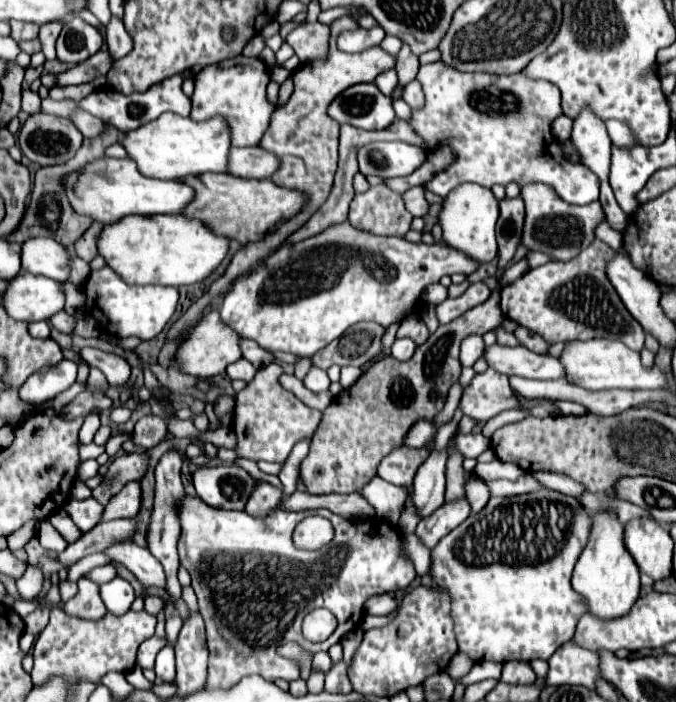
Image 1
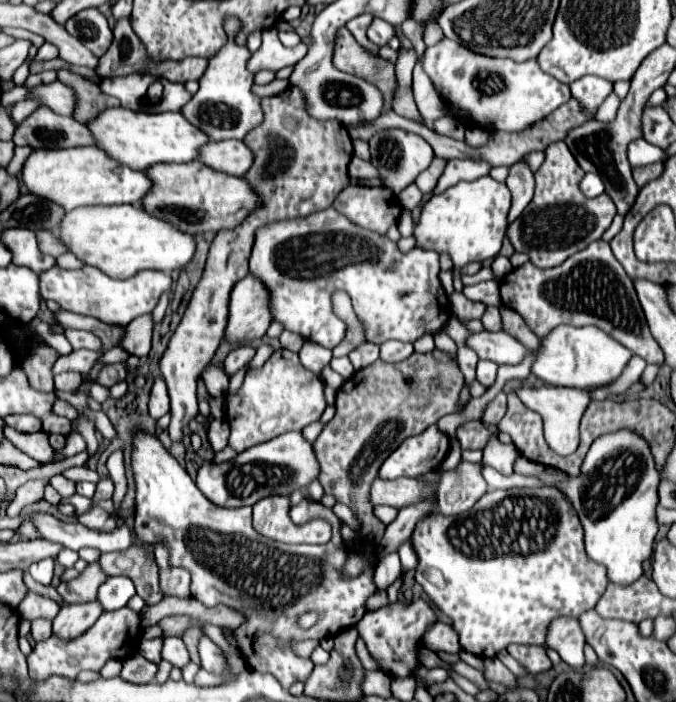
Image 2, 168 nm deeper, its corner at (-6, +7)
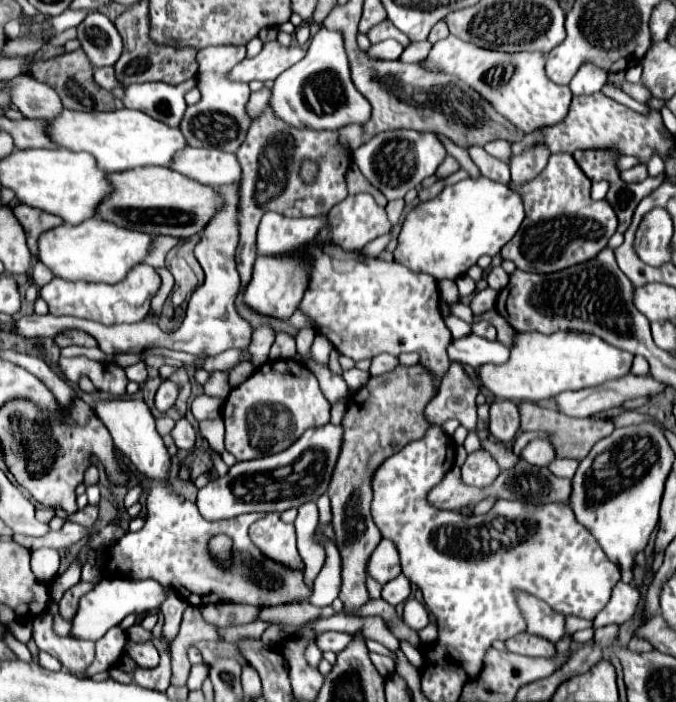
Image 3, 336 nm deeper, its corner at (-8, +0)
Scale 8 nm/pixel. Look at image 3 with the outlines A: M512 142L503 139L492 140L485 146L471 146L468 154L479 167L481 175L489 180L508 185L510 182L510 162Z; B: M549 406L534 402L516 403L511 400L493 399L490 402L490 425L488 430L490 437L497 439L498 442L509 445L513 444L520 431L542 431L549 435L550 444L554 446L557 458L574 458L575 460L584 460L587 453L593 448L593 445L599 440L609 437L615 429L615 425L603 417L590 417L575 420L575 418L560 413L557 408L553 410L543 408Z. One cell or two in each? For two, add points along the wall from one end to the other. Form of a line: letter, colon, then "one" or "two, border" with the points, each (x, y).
A: two, border (483, 147), (491, 155), (509, 165)
B: two, border (518, 403), (517, 412), (519, 414), (520, 430)

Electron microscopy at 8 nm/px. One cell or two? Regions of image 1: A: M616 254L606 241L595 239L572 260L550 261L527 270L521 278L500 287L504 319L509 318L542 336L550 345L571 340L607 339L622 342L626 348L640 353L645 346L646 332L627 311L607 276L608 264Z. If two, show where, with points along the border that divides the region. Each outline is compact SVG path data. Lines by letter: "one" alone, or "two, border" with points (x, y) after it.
A: one

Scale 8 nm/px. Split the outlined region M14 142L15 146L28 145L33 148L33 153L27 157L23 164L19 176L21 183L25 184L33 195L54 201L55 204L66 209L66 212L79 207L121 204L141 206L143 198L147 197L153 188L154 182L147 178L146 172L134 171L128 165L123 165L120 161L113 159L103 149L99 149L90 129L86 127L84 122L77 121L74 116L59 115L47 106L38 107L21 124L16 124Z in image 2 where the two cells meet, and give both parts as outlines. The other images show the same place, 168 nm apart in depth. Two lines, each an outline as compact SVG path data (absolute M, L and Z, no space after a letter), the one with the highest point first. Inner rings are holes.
M41 106L23 120L16 124L14 134L15 146L28 145L33 150L37 149L68 149L73 147L96 146L96 141L90 129L84 122L79 122L74 116L63 116L55 113L47 106Z
M97 146L68 149L33 150L23 164L20 180L33 195L45 197L61 205L66 212L79 207L136 205L141 206L153 188L146 172L134 171L128 165L116 161Z

